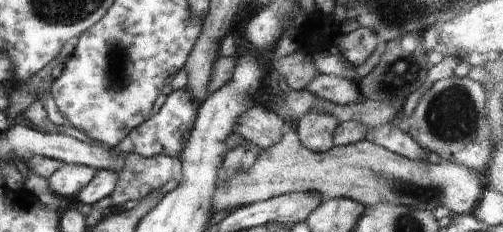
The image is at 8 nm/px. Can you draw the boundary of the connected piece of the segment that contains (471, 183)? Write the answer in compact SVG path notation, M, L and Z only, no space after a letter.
M297 128L285 130L281 142L270 146L267 150L260 149L255 164L247 172L237 172L228 177L227 184L219 183L211 198L211 208L214 214L226 208L237 208L245 205L265 201L267 199L305 191L319 192L327 199L348 198L356 200L364 207L377 206L381 202L393 202L417 208L417 210L435 210L438 206L448 208L451 214L473 214L483 190L486 188L484 175L479 175L475 170L469 170L461 164L445 160L440 164L433 164L428 160L419 162L395 154L379 144L362 140L350 145L333 145L328 151L315 153L309 150L297 136Z

